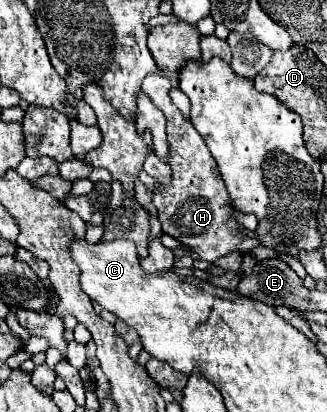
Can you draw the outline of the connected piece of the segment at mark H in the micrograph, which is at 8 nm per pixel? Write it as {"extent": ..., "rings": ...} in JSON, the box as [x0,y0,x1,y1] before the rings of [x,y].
{"extent":[143,73,245,263],"rings":[[[151,73],[143,81],[143,93],[167,117],[167,137],[171,145],[169,165],[173,171],[173,181],[169,187],[161,187],[159,191],[153,191],[153,203],[159,211],[163,233],[175,237],[183,245],[189,245],[193,253],[199,255],[199,259],[211,263],[235,251],[235,247],[245,239],[245,235],[239,233],[241,225],[231,217],[231,211],[235,209],[229,205],[227,191],[223,187],[215,159],[211,159],[211,153],[207,151],[203,137],[195,131],[191,121],[183,119],[179,109],[171,103],[169,91],[171,91],[171,83],[163,75]]]}

